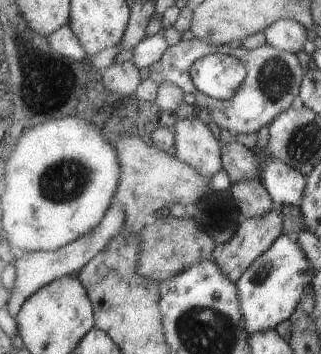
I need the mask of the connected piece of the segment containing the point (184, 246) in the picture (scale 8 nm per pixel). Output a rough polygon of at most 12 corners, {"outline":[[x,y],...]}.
{"outline":[[193,218],[146,225],[138,273],[172,279],[221,252]]}

